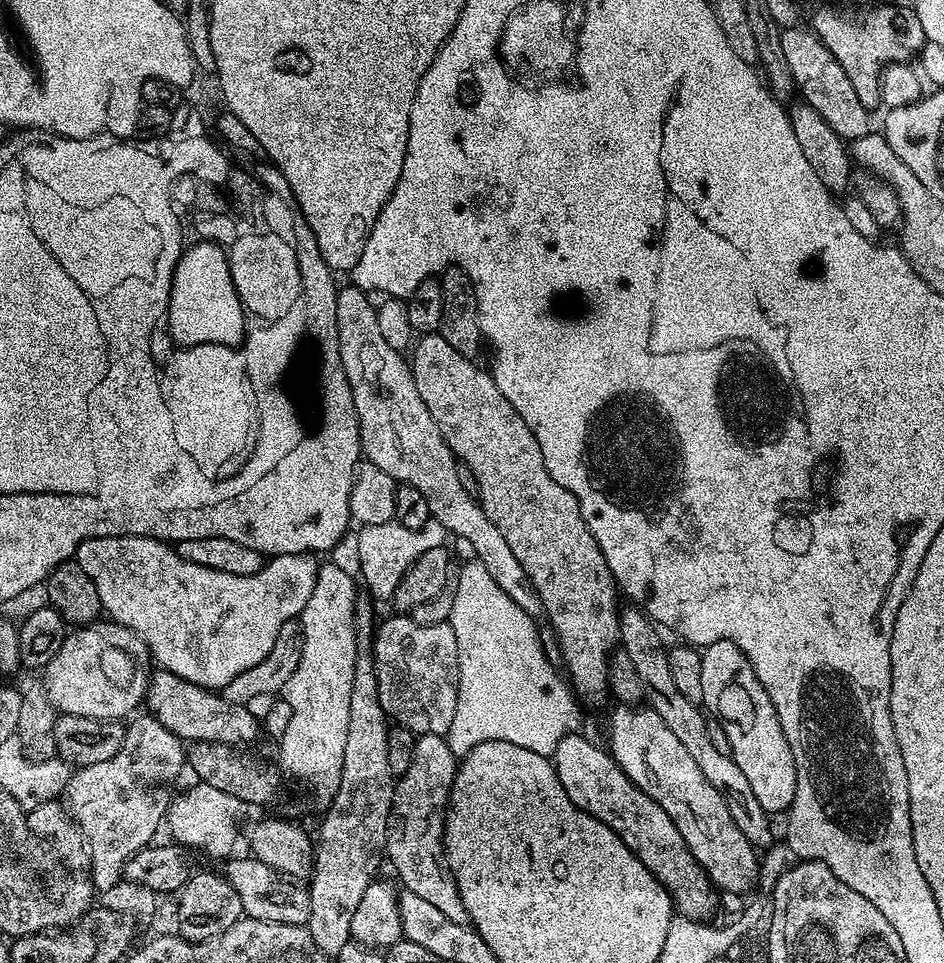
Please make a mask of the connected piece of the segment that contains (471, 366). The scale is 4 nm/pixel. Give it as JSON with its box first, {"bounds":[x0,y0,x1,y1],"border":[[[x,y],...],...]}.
{"bounds":[410,334,620,705],"border":[[[424,334],[419,337],[416,349],[410,355],[410,367],[414,386],[430,410],[430,418],[436,420],[442,438],[448,449],[461,465],[472,471],[476,484],[480,487],[478,503],[486,518],[498,526],[502,538],[510,545],[514,558],[526,570],[528,582],[538,594],[544,607],[543,615],[548,616],[560,643],[560,656],[568,667],[566,671],[570,687],[585,705],[596,704],[609,691],[608,659],[620,644],[620,612],[616,608],[618,585],[608,568],[606,558],[580,513],[580,503],[576,495],[562,486],[546,470],[542,450],[526,422],[506,402],[502,390],[494,382],[491,371],[479,368],[471,356],[458,354],[446,338],[438,334]]]}

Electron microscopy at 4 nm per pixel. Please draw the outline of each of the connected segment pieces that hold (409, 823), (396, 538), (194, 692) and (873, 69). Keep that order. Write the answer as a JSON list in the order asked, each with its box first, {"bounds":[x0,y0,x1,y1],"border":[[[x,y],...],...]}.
[{"bounds":[386,735,467,925],"border":[[[417,735],[414,758],[410,758],[410,766],[395,781],[392,816],[388,819],[386,860],[388,856],[396,871],[395,879],[402,885],[403,891],[418,894],[418,898],[423,898],[440,913],[446,914],[450,922],[467,925],[466,908],[462,906],[458,886],[451,878],[446,878],[444,859],[444,818],[457,767],[458,758],[450,750],[445,737]]]},{"bounds":[356,519,446,602],"border":[[[430,519],[424,523],[424,527],[422,528],[407,528],[406,526],[402,526],[398,522],[393,522],[391,524],[383,524],[382,526],[363,526],[359,529],[360,537],[356,540],[356,556],[360,559],[360,576],[359,579],[362,581],[364,579],[364,584],[368,589],[366,589],[367,595],[369,597],[375,598],[377,601],[384,600],[384,602],[391,601],[392,595],[394,594],[394,590],[398,590],[398,582],[402,582],[402,578],[406,573],[410,570],[410,566],[414,561],[418,558],[422,558],[422,554],[426,554],[426,550],[430,550],[431,548],[442,548],[445,547],[446,540],[444,541],[444,536],[446,537],[446,530],[442,526],[442,522],[438,522],[437,520]]]},{"bounds":[146,670,262,746],"border":[[[156,670],[146,681],[146,708],[152,711],[160,728],[172,731],[183,742],[201,740],[211,744],[244,746],[262,732],[261,721],[254,718],[245,705],[235,705],[224,700],[215,691],[198,686],[194,682],[186,682],[186,678],[178,678],[178,674]]]},{"bounds":[810,7,925,110],"border":[[[915,7],[908,8],[876,8],[873,12],[863,14],[862,22],[852,28],[848,24],[848,40],[844,40],[844,20],[836,20],[832,12],[824,12],[820,20],[810,20],[810,27],[821,42],[832,51],[834,58],[846,70],[846,78],[850,78],[854,90],[858,90],[858,98],[869,110],[881,103],[881,62],[908,62],[919,57],[924,49],[925,39],[922,22],[918,22]]]}]

